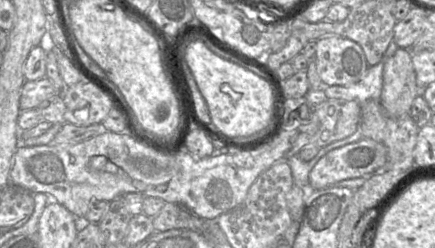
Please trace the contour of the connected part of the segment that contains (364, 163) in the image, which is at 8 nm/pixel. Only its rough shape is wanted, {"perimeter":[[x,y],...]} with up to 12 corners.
{"perimeter":[[369,138],[335,148],[309,174],[309,188],[373,175],[387,148]]}

